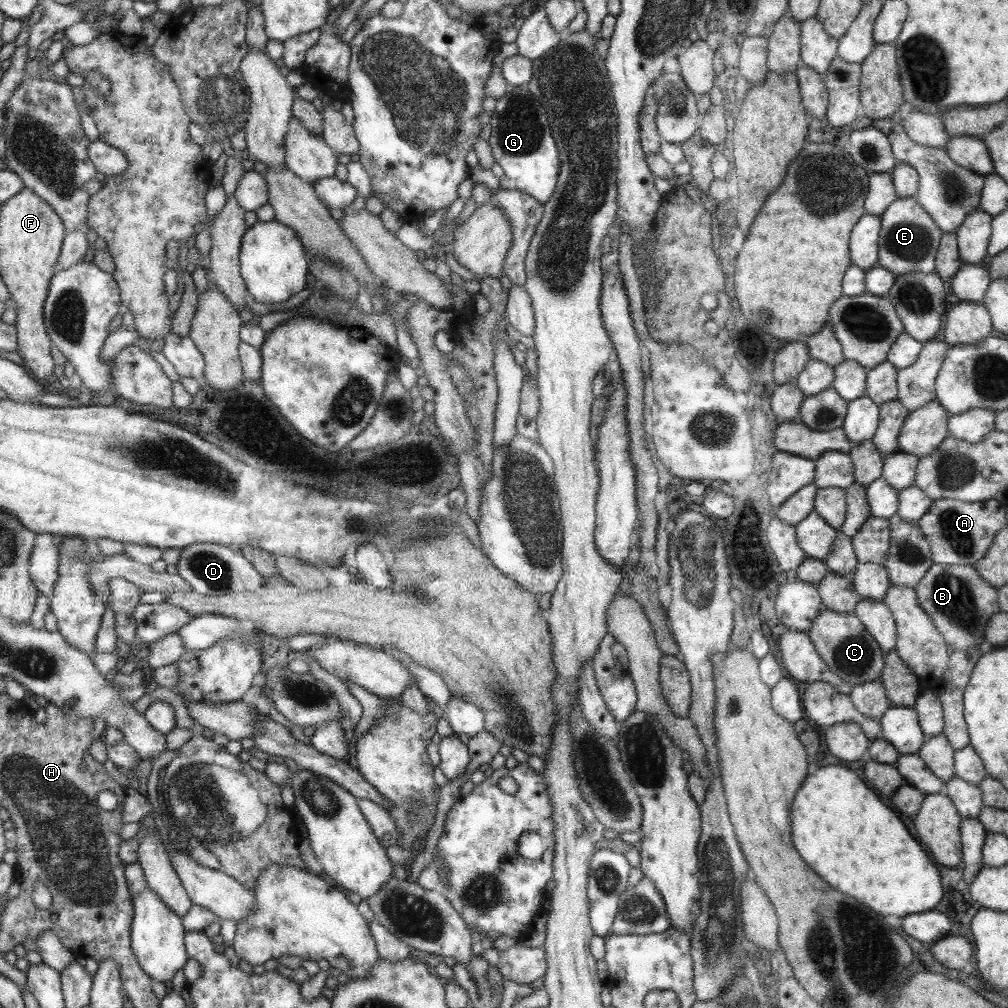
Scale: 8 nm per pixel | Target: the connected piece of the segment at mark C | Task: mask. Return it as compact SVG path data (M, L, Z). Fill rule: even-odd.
M823 609L812 623L811 630L806 633L815 643L828 668L835 672L836 676L842 677L844 682L854 687L882 679L886 654L855 613Z

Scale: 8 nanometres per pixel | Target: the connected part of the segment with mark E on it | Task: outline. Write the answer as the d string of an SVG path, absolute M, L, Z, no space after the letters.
M915 197L897 198L883 216L883 230L879 232L880 266L896 275L911 272L935 272L935 259L943 238L943 229L934 221Z

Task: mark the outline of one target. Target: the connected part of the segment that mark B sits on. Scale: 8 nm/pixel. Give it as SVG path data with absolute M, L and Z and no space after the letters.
M932 564L914 589L919 604L931 615L951 650L967 650L984 644L991 616L1001 611L999 592L972 565Z

